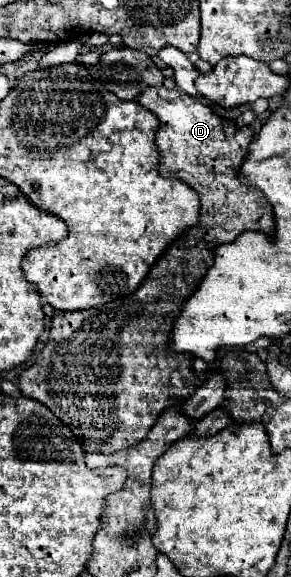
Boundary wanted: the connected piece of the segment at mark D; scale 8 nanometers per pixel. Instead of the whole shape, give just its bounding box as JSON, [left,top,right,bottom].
[18,86,274,454]

